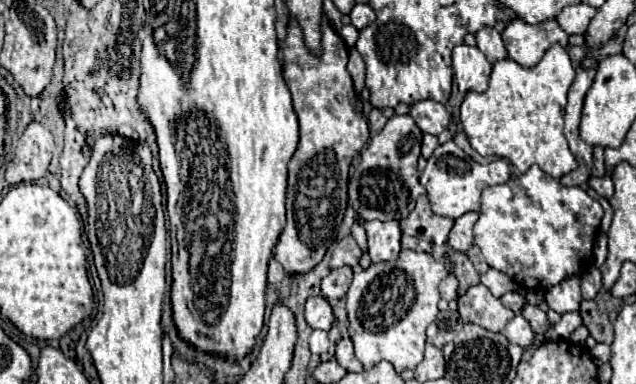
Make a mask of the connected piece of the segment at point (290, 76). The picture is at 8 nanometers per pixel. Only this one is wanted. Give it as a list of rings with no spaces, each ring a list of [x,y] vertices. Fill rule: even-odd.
[[[326,16],[322,20],[322,56],[320,58],[312,56],[310,50],[304,46],[302,32],[292,18],[288,22],[288,36],[286,36],[282,54],[284,54],[282,74],[290,88],[294,112],[300,122],[300,144],[288,164],[288,194],[286,194],[288,222],[276,244],[274,258],[284,266],[286,274],[296,276],[296,274],[308,274],[314,266],[318,266],[318,262],[322,262],[328,246],[334,242],[334,236],[336,236],[338,226],[342,224],[342,218],[346,212],[348,170],[350,170],[352,158],[364,148],[370,132],[368,132],[368,122],[366,122],[364,114],[356,112],[356,92],[354,92],[352,78],[346,70],[348,46],[334,32],[334,28],[330,26]]]

